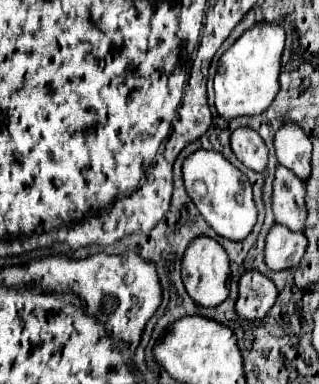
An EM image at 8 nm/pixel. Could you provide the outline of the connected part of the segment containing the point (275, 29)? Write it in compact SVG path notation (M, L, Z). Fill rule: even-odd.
M256 24L246 30L218 60L218 70L214 76L216 110L224 120L234 120L238 116L256 116L264 112L278 92L278 72L280 56L284 48L284 28L280 24Z

